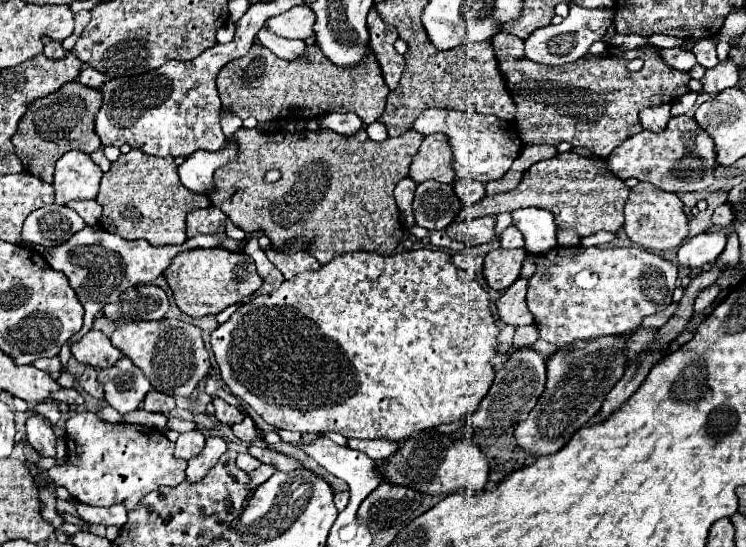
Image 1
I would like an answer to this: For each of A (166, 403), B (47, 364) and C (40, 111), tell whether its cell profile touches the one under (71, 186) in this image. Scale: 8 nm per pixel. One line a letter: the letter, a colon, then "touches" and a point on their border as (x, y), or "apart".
A: apart
B: apart
C: touches (62, 156)

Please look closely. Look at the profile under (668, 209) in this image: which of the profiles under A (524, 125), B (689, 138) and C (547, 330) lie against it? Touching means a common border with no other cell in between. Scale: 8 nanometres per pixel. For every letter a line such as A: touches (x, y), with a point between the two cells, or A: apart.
A: apart
B: touches (659, 187)
C: touches (643, 247)

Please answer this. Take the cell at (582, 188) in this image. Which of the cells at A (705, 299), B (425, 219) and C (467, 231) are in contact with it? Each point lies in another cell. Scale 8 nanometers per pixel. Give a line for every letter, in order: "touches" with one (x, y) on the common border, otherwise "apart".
A: apart
B: touches (459, 213)
C: touches (476, 218)

